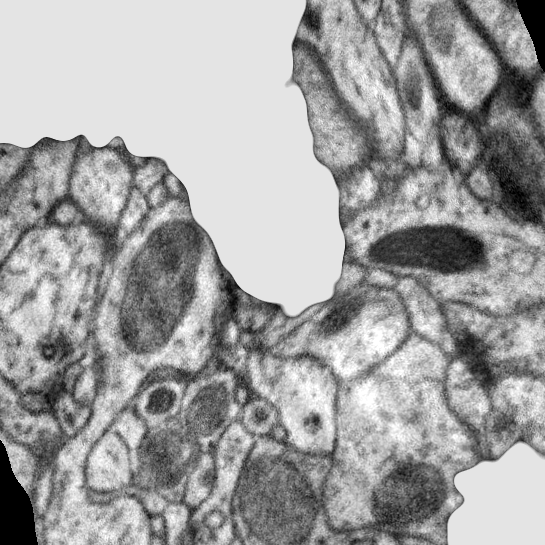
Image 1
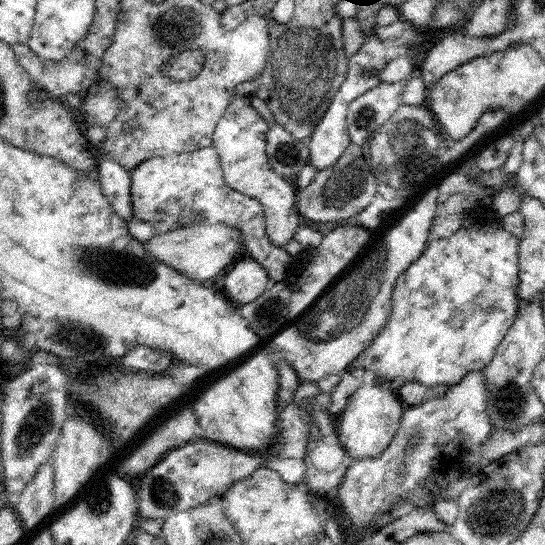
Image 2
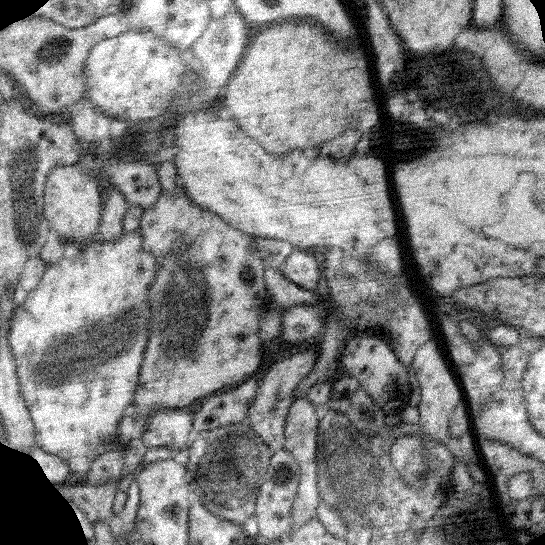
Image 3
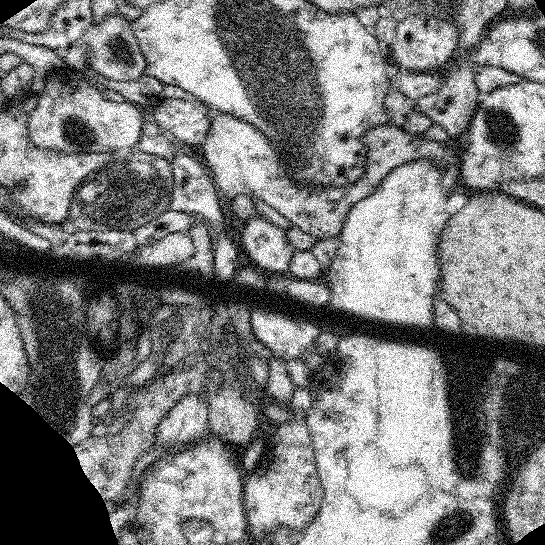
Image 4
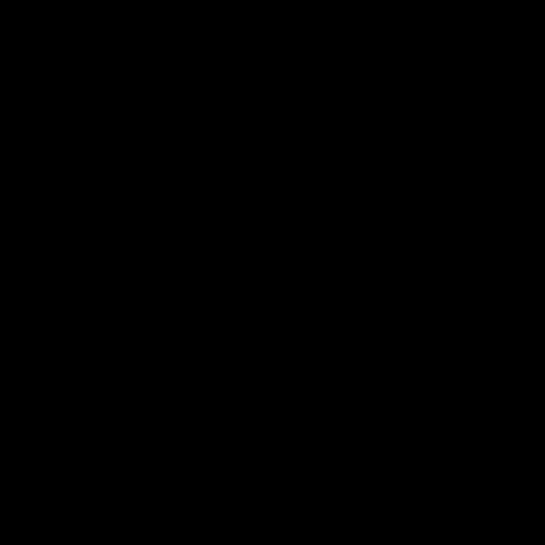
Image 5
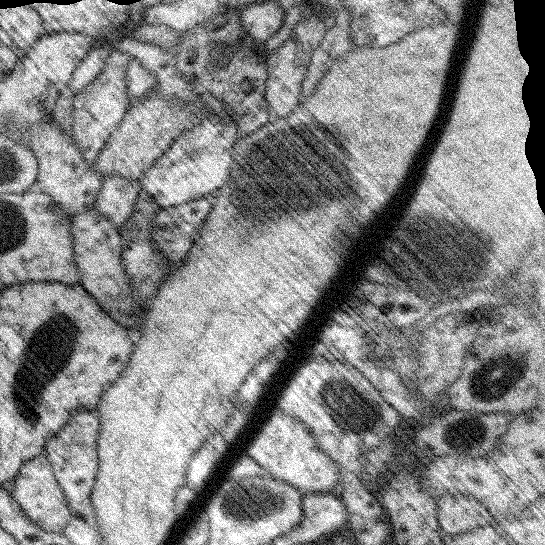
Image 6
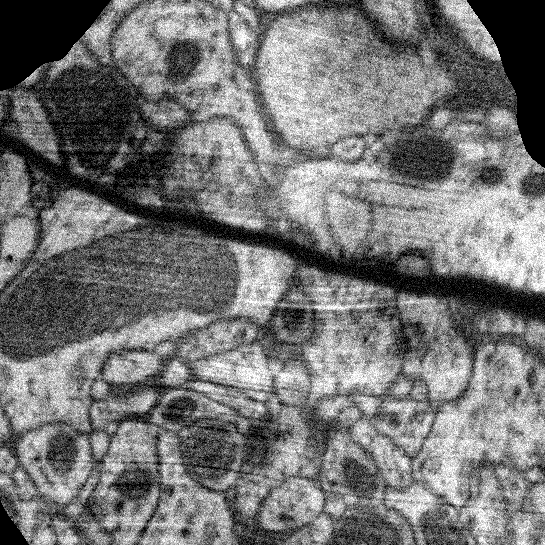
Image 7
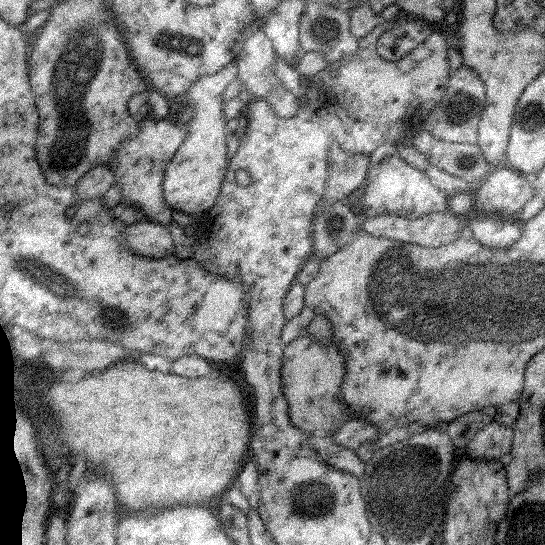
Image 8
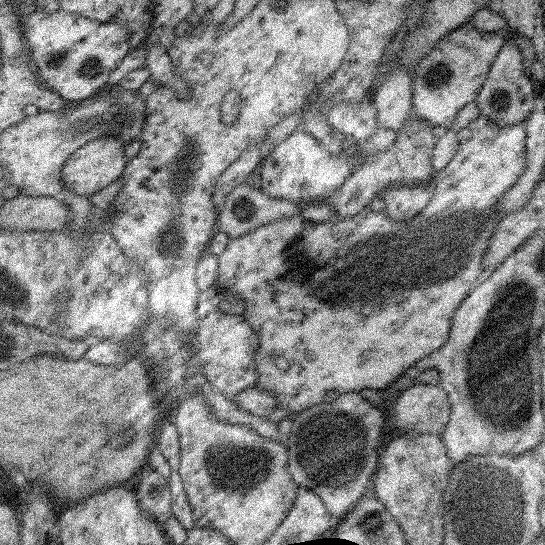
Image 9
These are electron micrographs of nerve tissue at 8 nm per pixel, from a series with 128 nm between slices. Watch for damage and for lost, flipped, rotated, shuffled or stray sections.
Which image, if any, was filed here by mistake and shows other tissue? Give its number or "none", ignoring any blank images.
6

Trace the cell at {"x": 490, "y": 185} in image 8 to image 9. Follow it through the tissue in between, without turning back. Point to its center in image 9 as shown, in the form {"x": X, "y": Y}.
{"x": 409, "y": 160}

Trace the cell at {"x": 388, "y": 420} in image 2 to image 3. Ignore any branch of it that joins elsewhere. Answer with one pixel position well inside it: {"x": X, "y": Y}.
{"x": 71, "y": 204}

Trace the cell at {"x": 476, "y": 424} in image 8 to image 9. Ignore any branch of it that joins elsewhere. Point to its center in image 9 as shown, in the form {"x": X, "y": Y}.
{"x": 493, "y": 364}

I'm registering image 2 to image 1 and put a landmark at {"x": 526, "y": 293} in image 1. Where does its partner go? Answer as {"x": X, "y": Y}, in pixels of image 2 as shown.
{"x": 20, "y": 182}

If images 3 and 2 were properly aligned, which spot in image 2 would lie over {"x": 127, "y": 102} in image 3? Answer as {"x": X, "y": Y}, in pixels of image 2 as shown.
{"x": 267, "y": 488}

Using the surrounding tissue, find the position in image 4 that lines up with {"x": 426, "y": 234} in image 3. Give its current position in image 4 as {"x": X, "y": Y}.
{"x": 366, "y": 376}

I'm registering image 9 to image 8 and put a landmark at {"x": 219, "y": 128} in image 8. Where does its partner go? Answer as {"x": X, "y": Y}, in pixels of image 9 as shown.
{"x": 121, "y": 116}

